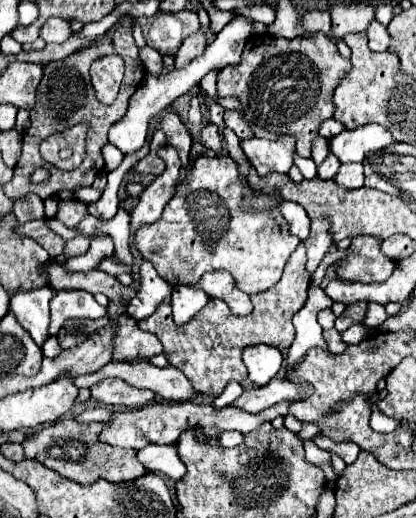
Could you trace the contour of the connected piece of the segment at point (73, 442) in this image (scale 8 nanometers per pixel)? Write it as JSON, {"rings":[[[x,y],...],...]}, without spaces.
{"rings":[[[72,417],[60,419],[52,425],[48,425],[48,429],[38,429],[32,433],[32,439],[28,439],[28,443],[24,443],[24,453],[28,459],[36,459],[42,465],[46,465],[48,469],[60,473],[66,479],[72,479],[84,487],[92,485],[98,479],[106,479],[110,483],[128,483],[134,481],[142,475],[146,475],[144,465],[136,459],[136,451],[134,449],[122,449],[122,447],[114,447],[108,443],[102,443],[98,439],[100,431],[104,429],[104,423],[90,423],[90,425],[82,425]]]}

